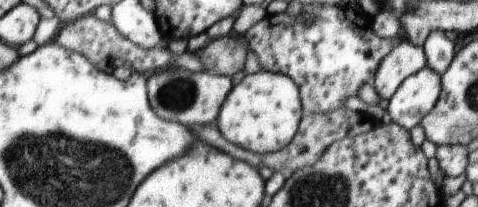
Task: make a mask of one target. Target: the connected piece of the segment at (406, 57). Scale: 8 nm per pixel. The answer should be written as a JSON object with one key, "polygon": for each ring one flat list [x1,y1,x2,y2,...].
{"polygon":[[401,42,386,54,372,78,372,87,380,98,389,100,399,86,413,73,427,66,424,47]]}

